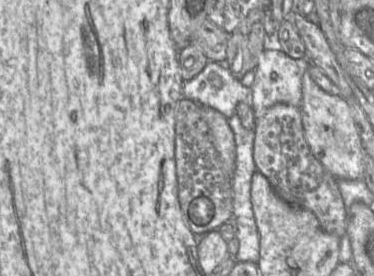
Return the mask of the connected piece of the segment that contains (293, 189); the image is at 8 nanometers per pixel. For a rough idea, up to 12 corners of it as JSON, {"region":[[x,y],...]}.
{"region":[[299,107],[256,119],[257,171],[283,200],[346,233],[338,179],[311,153]]}

